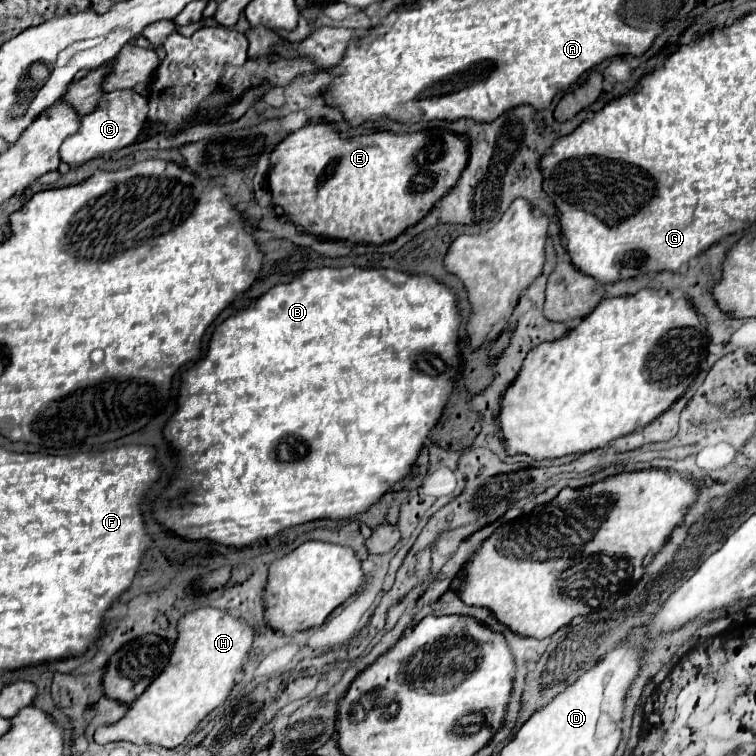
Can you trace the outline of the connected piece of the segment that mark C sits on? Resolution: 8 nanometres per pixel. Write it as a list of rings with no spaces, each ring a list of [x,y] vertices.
[[[133,90],[107,92],[107,98],[103,98],[103,102],[99,102],[99,110],[95,110],[95,114],[83,116],[83,122],[81,122],[77,134],[73,134],[71,138],[67,138],[63,142],[61,160],[71,166],[79,166],[97,156],[105,156],[105,154],[123,150],[135,142],[135,138],[139,136],[139,132],[143,128],[145,118],[147,118],[147,98],[145,96],[141,96]]]

